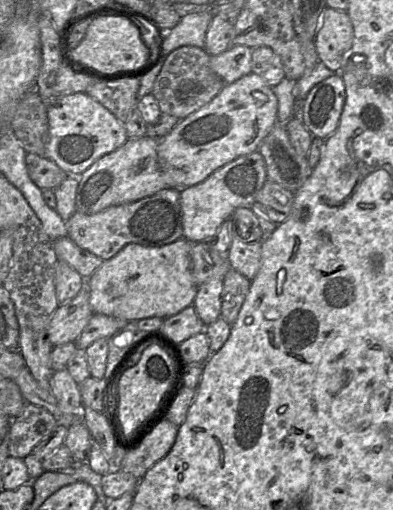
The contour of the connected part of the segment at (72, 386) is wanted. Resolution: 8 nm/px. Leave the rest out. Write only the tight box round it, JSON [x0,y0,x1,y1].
[50,368,83,420]

